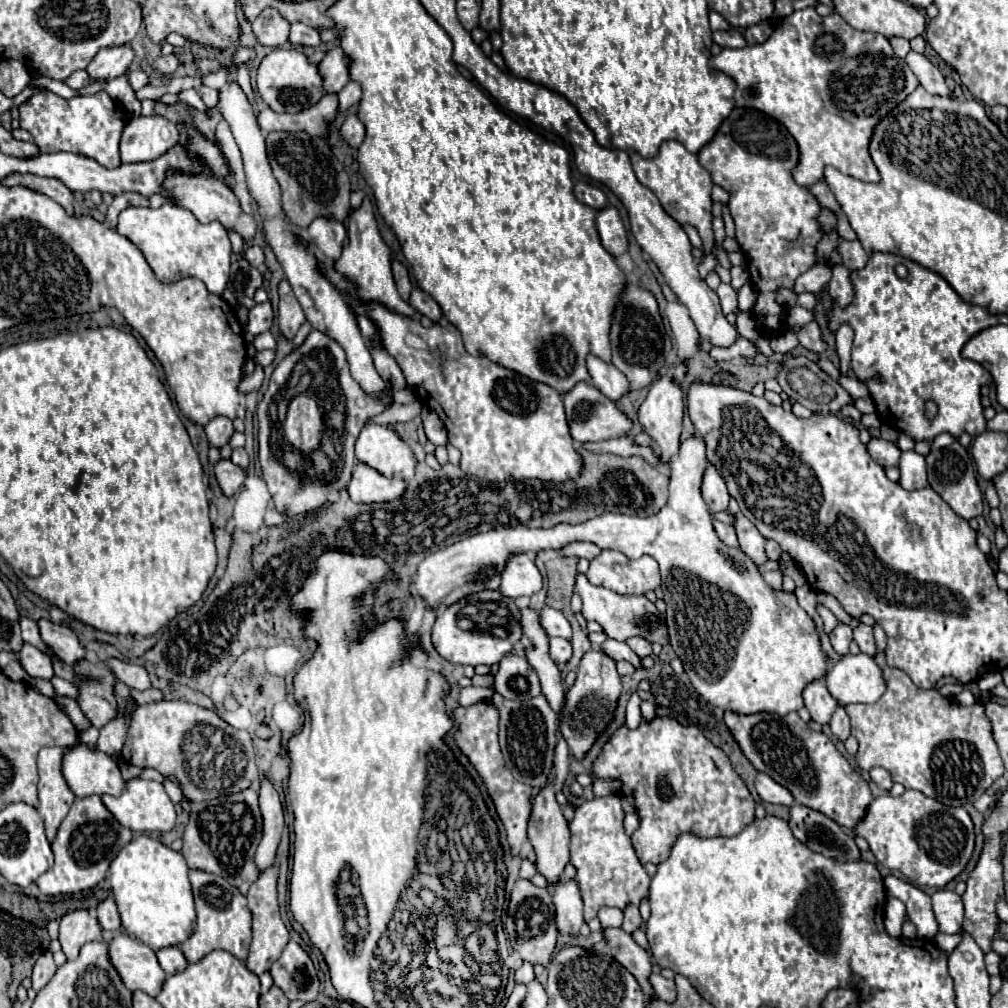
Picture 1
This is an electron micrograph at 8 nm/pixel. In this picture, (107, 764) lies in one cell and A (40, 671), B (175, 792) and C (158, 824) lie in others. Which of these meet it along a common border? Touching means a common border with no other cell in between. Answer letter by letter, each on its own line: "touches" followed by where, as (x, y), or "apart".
A: apart
B: apart
C: touches (115, 795)

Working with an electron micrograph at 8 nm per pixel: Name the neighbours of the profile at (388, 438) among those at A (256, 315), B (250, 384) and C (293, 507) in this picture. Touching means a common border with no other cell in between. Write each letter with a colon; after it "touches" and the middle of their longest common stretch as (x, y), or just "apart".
A: apart
B: apart
C: touches (355, 443)

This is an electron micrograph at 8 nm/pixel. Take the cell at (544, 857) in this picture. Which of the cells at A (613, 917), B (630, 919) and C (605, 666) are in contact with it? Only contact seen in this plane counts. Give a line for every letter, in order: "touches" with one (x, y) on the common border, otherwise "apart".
A: apart
B: apart
C: touches (565, 742)

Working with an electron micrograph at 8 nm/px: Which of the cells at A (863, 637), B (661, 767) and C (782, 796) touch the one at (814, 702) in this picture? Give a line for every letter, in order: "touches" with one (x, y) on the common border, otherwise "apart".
A: apart
B: apart
C: apart

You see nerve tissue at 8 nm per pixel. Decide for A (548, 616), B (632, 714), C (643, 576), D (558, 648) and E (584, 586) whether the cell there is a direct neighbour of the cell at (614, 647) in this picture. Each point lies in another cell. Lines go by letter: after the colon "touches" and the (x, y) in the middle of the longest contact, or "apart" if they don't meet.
A: apart
B: apart
C: apart
D: apart
E: touches (615, 639)

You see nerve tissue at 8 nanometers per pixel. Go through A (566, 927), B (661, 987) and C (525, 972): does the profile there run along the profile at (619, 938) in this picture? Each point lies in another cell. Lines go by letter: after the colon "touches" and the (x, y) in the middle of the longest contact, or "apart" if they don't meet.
A: apart
B: touches (651, 984)
C: apart

